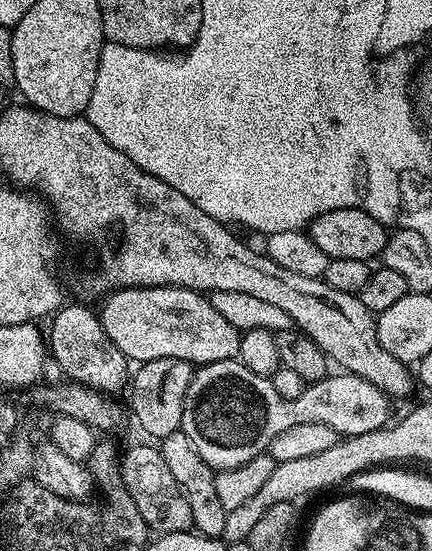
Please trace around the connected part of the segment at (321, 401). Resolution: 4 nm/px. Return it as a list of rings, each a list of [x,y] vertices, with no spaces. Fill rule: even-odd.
[[[228,359],[202,363],[194,370],[191,385],[187,385],[187,397],[183,401],[180,431],[187,433],[191,445],[195,445],[195,453],[199,453],[199,457],[203,457],[207,465],[222,471],[247,465],[247,461],[266,454],[271,441],[279,437],[283,429],[291,429],[291,425],[322,423],[341,437],[379,430],[390,422],[389,403],[391,403],[390,396],[385,395],[383,389],[379,389],[371,381],[365,381],[363,377],[348,373],[330,373],[318,383],[305,386],[299,397],[284,399],[279,397],[279,393],[275,393],[272,378],[251,373],[251,369],[247,369],[237,359]]]

